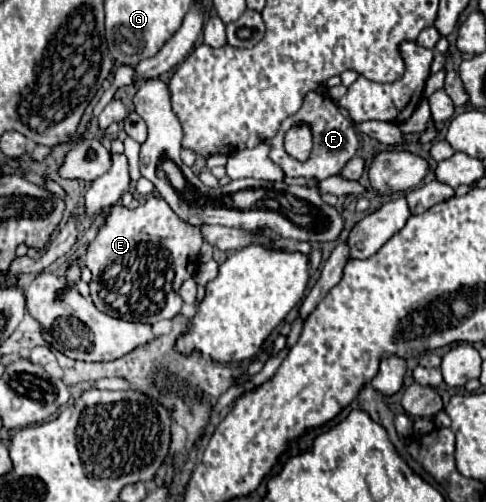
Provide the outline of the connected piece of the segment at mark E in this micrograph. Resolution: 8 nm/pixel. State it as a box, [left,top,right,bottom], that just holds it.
[85,195,203,323]

